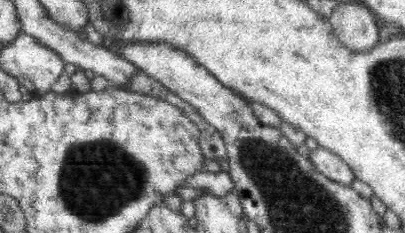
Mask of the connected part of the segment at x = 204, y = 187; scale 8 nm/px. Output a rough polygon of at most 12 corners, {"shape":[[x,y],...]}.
{"shape":[[197,171],[175,195],[194,201],[235,190],[227,171]]}

